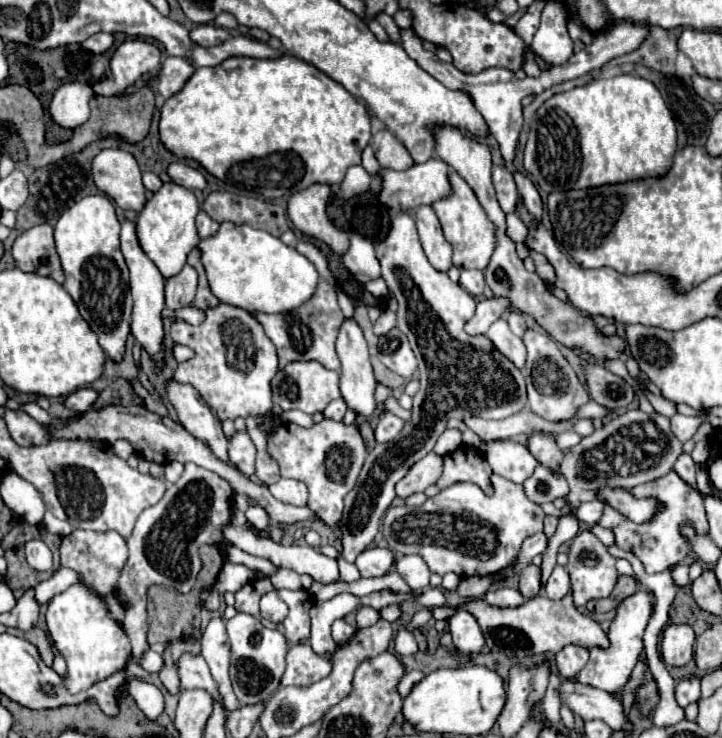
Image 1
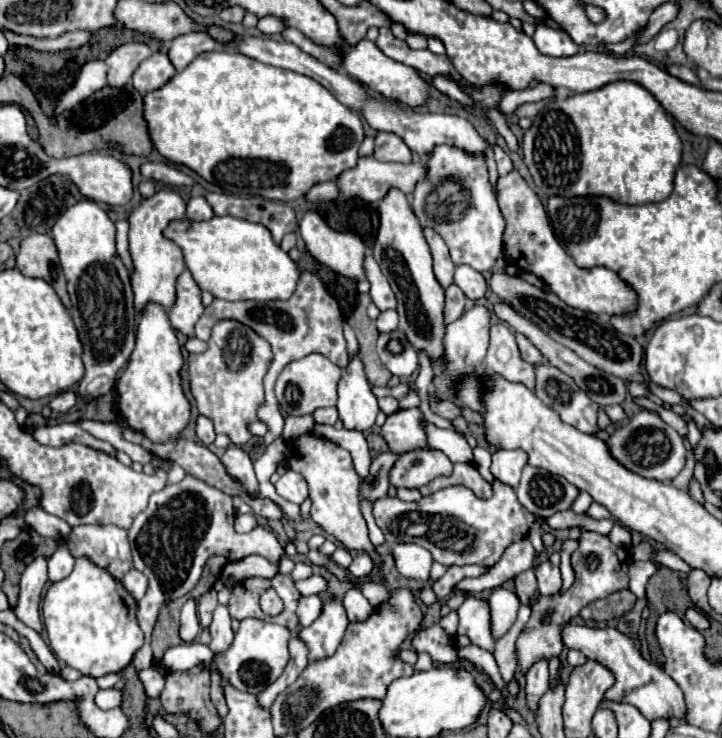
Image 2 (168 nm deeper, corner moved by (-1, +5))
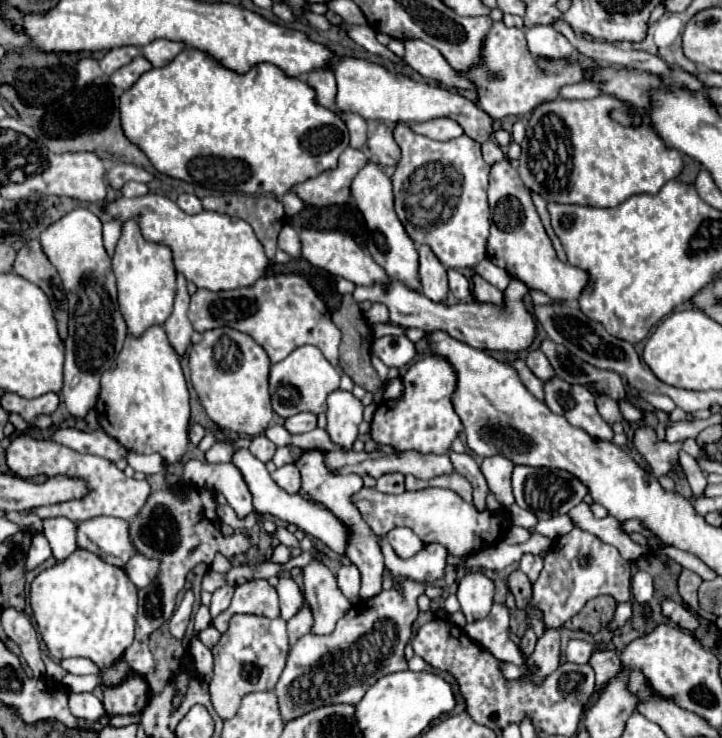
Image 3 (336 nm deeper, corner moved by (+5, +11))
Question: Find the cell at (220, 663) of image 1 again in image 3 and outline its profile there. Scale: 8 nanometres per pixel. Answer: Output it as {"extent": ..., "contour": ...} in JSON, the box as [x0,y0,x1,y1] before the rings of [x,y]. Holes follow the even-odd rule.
{"extent":[210,584,234,618],"contour":[[[228,584],[222,586],[222,588],[218,588],[212,594],[212,602],[210,602],[210,614],[212,614],[212,618],[216,618],[218,614],[222,614],[230,606],[232,594],[234,594],[234,586],[228,586]]]}

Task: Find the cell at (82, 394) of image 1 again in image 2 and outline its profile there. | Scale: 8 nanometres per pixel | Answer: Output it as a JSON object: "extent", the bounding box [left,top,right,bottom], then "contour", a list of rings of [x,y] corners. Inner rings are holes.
{"extent":[48,392,76,412],"contour":[[[62,392],[62,394],[54,396],[48,406],[54,412],[68,412],[74,404],[76,404],[76,394],[74,392]]]}

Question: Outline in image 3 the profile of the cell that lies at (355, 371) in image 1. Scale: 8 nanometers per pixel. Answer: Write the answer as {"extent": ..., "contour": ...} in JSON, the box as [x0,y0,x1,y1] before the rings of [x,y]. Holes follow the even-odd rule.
{"extent":[328,390,364,450],"contour":[[[334,390],[328,396],[328,434],[332,442],[344,446],[346,450],[352,448],[354,440],[358,438],[358,426],[362,422],[364,404],[348,390]]]}

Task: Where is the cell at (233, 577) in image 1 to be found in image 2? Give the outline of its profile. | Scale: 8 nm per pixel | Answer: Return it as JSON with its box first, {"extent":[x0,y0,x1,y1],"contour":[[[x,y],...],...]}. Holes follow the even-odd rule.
{"extent":[222,556,278,582],"contour":[[[248,556],[236,562],[228,562],[222,574],[242,582],[244,578],[274,578],[278,574],[278,562],[268,562],[262,556]]]}

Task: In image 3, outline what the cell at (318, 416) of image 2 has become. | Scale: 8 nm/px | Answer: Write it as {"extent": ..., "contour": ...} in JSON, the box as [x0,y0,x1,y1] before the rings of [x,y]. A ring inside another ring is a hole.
{"extent":[284,412,318,434],"contour":[[[300,412],[300,414],[294,414],[290,418],[286,418],[284,426],[288,432],[292,434],[300,434],[300,432],[310,432],[316,428],[316,420],[318,416],[312,414],[312,412]]]}

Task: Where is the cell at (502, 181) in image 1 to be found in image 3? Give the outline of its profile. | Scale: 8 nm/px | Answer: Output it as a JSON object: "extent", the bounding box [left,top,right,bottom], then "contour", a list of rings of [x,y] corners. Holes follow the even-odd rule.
{"extent":[482,140,504,164],"contour":[[[488,140],[488,142],[482,144],[482,154],[484,154],[484,160],[486,160],[488,164],[496,164],[496,162],[500,162],[500,160],[504,158],[504,152],[502,152],[500,146],[498,146],[496,142],[492,142],[492,140]]]}

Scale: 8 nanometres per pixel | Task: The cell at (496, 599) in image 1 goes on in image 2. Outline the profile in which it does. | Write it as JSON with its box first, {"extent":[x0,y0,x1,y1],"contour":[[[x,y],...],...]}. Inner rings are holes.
{"extent":[488,588,520,640],"contour":[[[498,588],[498,590],[492,592],[488,602],[490,602],[490,608],[492,608],[492,638],[498,640],[514,624],[518,608],[520,608],[520,600],[514,592]]]}

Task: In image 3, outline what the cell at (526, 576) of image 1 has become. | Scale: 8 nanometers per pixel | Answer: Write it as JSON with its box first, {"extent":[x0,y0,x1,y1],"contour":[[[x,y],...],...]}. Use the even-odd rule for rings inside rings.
{"extent":[508,570,532,610],"contour":[[[514,570],[508,576],[508,588],[516,600],[516,608],[518,610],[526,610],[532,598],[532,584],[528,580],[528,576],[522,570]]]}

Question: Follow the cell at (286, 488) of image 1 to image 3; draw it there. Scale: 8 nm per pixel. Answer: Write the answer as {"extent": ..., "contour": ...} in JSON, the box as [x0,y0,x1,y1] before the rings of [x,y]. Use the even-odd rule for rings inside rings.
{"extent":[272,464,300,494],"contour":[[[286,464],[282,468],[276,468],[272,472],[272,480],[286,490],[288,494],[298,494],[300,492],[300,472],[294,464]]]}

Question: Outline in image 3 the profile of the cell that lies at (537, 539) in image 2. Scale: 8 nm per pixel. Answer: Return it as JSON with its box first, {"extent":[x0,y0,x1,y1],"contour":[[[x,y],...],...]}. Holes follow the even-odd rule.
{"extent":[480,454,514,508],"contour":[[[502,454],[484,458],[484,462],[480,464],[480,470],[488,482],[488,488],[494,492],[496,500],[506,508],[514,504],[512,486],[510,486],[512,468],[514,468],[514,464],[510,460],[506,460],[506,456],[502,456]]]}

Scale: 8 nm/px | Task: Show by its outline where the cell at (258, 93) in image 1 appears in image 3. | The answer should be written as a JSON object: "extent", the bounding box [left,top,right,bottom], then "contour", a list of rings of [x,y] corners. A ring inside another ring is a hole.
{"extent":[120,48,350,198],"contour":[[[184,48],[166,68],[152,68],[150,72],[142,74],[140,80],[122,94],[120,98],[120,118],[122,118],[122,128],[124,134],[136,144],[140,146],[148,160],[154,164],[154,168],[162,174],[168,174],[172,178],[178,180],[186,180],[190,184],[200,184],[206,186],[210,190],[218,190],[218,192],[244,192],[244,194],[272,194],[276,198],[282,198],[292,186],[306,182],[314,176],[318,176],[324,170],[332,170],[338,166],[338,158],[340,154],[348,148],[350,144],[350,136],[348,136],[348,128],[346,122],[338,116],[338,112],[324,108],[322,104],[318,104],[316,100],[316,90],[306,84],[300,78],[288,76],[284,70],[280,70],[278,66],[270,64],[270,62],[260,62],[256,66],[252,66],[246,74],[238,74],[226,66],[222,66],[218,60],[214,60],[210,54],[198,50],[198,48]]]}

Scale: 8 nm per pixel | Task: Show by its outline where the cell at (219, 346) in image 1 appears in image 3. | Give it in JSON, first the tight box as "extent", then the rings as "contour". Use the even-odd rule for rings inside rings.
{"extent":[188,328,272,436],"contour":[[[230,328],[206,330],[202,342],[190,348],[188,366],[198,400],[214,424],[240,436],[262,434],[268,428],[272,418],[268,394],[270,360],[266,350],[248,334]]]}

